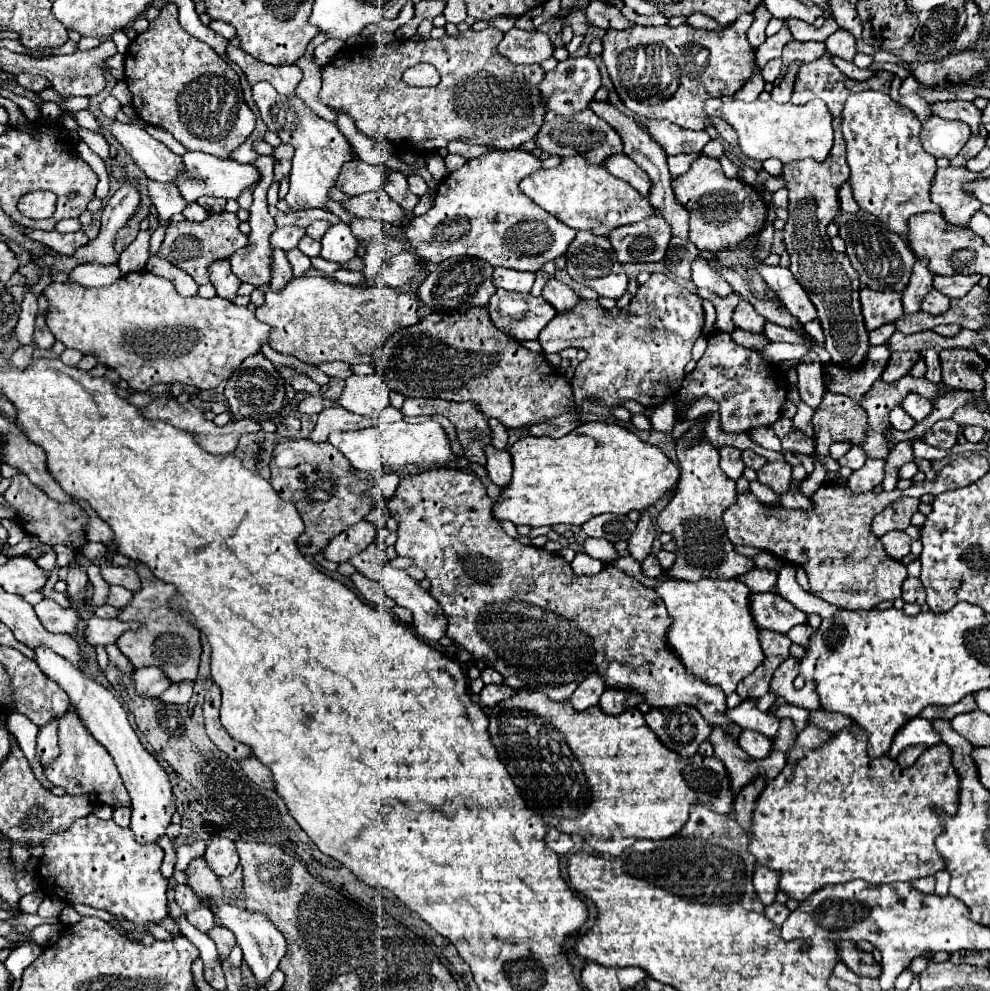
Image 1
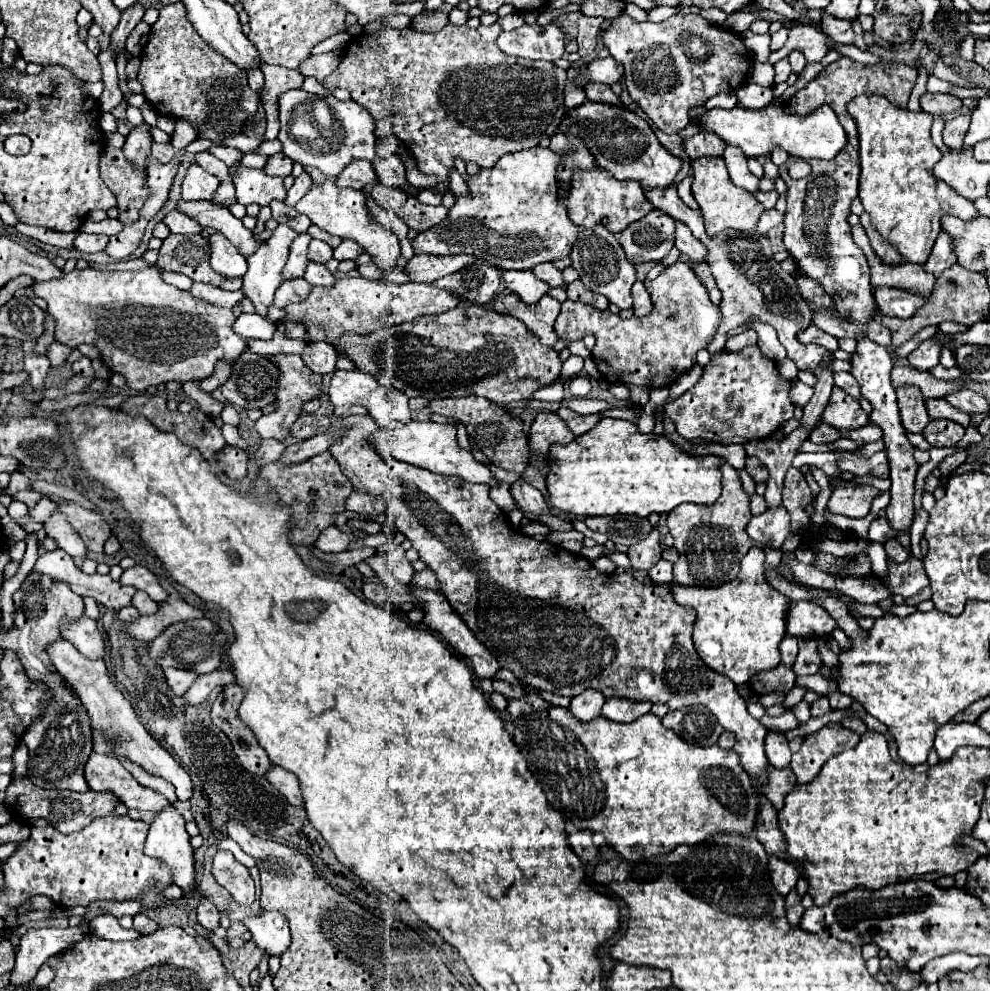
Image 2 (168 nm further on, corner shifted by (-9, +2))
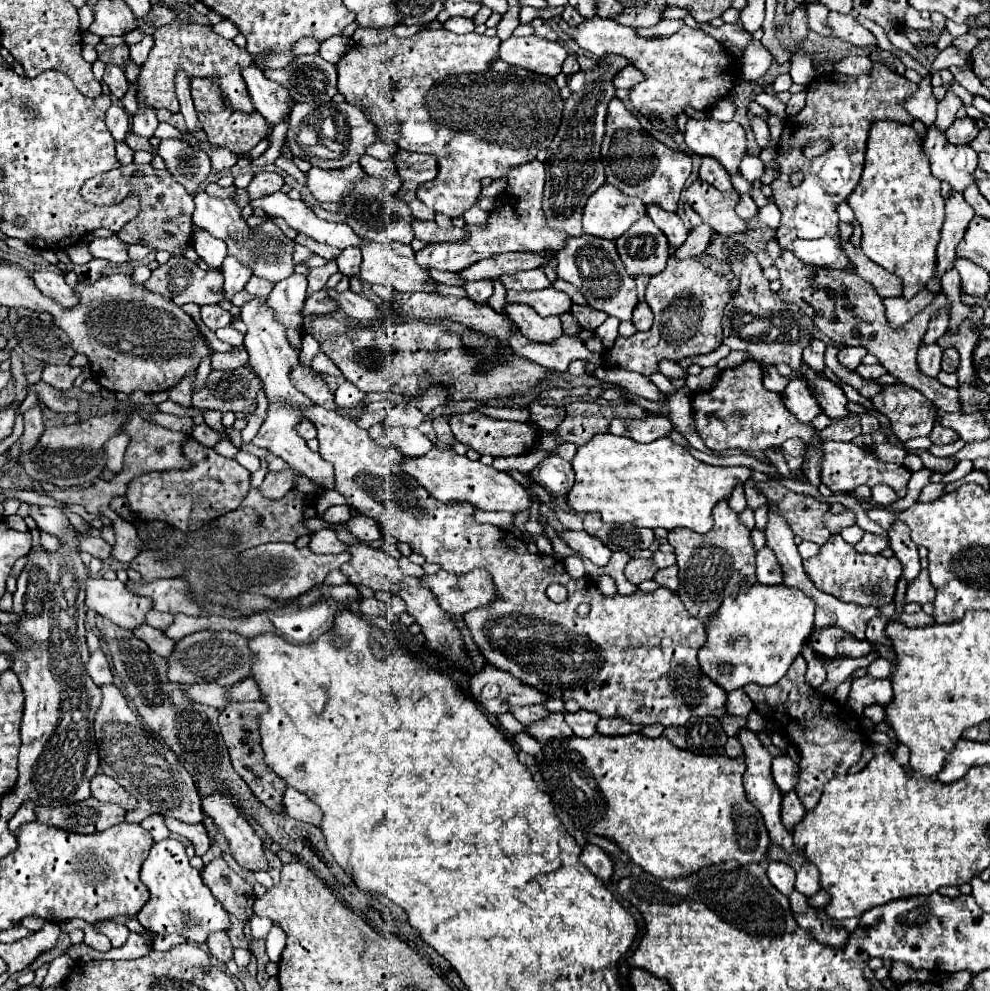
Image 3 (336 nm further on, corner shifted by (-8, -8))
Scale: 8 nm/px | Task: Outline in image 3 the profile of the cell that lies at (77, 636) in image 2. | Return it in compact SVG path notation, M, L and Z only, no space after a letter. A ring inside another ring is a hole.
M97 649L97 651L91 653L91 657L87 661L87 673L95 681L95 685L113 683L113 675L109 671L109 663L107 663L105 653L101 649Z

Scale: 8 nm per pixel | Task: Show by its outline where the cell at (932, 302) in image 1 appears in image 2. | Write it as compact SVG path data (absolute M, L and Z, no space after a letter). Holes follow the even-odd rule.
M862 225L852 227L852 239L864 251L864 255L868 259L872 289L876 289L880 285L888 285L888 287L896 287L896 289L904 289L904 291L922 295L922 297L930 297L936 279L932 273L926 273L922 269L922 265L912 265L912 263L902 263L898 267L882 265L882 261L878 261L878 255L870 247Z

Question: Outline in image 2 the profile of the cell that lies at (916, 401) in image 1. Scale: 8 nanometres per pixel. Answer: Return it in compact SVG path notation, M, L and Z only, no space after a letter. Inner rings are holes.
M928 399L926 407L928 407L930 419L950 419L950 421L960 423L962 427L968 427L970 421L972 421L970 415L962 413L960 409L954 409L950 403L946 403L942 399Z

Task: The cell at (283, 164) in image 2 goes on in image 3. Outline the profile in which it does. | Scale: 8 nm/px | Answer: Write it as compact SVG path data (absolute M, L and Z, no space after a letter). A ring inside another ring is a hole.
M261 171L253 177L253 181L249 183L247 187L247 193L251 199L255 197L261 197L261 195L269 195L269 193L275 193L283 187L283 177L279 173L267 173L267 171Z

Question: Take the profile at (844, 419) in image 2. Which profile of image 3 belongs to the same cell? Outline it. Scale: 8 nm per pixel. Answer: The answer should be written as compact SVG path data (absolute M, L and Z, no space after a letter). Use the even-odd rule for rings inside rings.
M801 367L801 373L807 375L809 385L815 389L815 397L819 399L819 405L829 419L837 421L837 419L851 417L851 411L847 409L847 397L841 391L841 387L837 387L829 379L817 379L817 375L809 371L809 367Z

